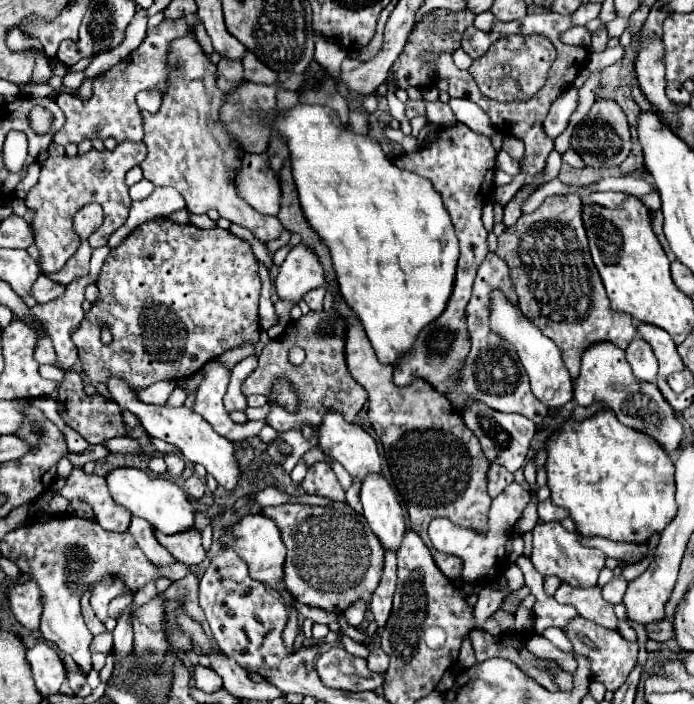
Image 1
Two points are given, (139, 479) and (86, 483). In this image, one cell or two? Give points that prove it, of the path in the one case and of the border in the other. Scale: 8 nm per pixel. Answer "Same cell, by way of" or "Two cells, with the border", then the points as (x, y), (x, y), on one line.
Two cells, with the border (105, 477), (110, 496), (114, 499), (114, 502), (127, 508), (127, 511), (130, 511), (133, 516)

